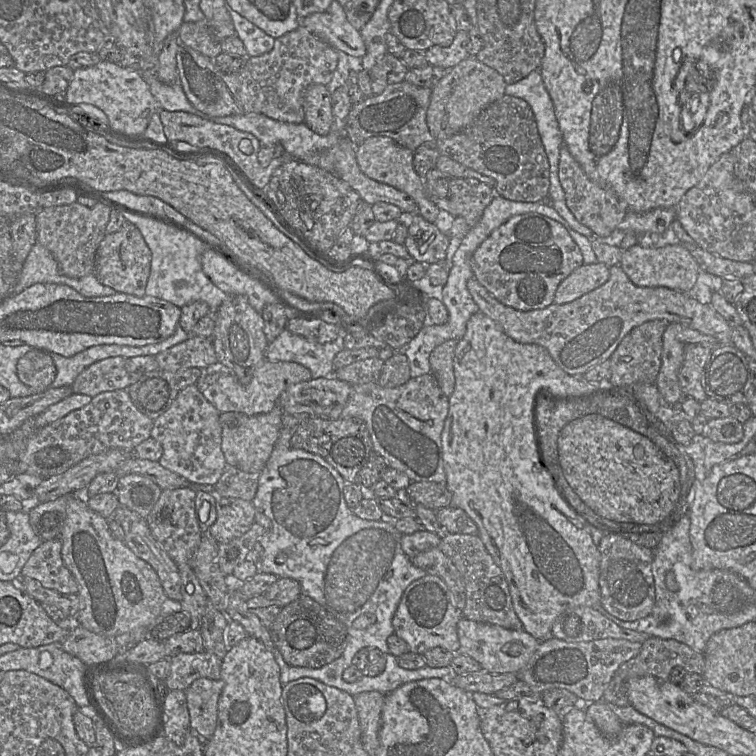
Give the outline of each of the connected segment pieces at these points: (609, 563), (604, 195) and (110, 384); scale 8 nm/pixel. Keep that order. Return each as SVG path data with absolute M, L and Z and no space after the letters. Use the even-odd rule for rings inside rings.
M606 533L600 540L598 549L601 555L599 572L601 606L624 621L634 621L650 615L655 603L653 549L640 546L617 533Z
M565 145L560 149L558 175L567 207L574 217L590 228L596 236L608 238L624 220L628 212L626 206L613 192L592 181Z
M110 357L86 367L71 385L73 393L93 398L102 392L126 390L132 384L132 376L125 369L125 360Z

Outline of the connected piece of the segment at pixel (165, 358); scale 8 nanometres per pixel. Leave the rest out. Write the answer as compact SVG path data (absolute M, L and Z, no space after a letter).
M189 334L185 341L155 355L158 368L178 372L187 368L204 369L217 363L217 355L209 338Z

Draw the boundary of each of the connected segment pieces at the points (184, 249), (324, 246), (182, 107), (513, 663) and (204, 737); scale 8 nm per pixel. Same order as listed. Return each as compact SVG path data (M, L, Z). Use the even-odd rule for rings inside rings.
M127 212L122 214L126 221L139 229L151 251L150 274L145 295L166 300L179 308L195 301L203 301L210 312L214 313L228 296L203 272L200 258L209 246L182 227L176 228Z
M297 159L289 160L277 168L266 190L283 220L303 234L317 250L326 252L350 225L363 202L360 195L335 173Z
M148 68L140 72L143 80L149 85L150 91L155 98L159 109L175 112L183 111L206 117L197 110L187 99L180 82L175 84L164 84L159 81L155 68Z
M462 617L457 624L460 642L456 653L468 655L490 673L518 673L530 660L540 641L525 630L512 630L499 625L476 622Z
M199 678L184 692L190 716L190 728L202 744L208 742L217 726L218 700L224 687L222 679Z

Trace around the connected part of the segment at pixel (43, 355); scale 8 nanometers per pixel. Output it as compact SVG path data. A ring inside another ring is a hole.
M33 348L18 360L17 376L33 394L39 394L50 388L56 367L48 352Z

